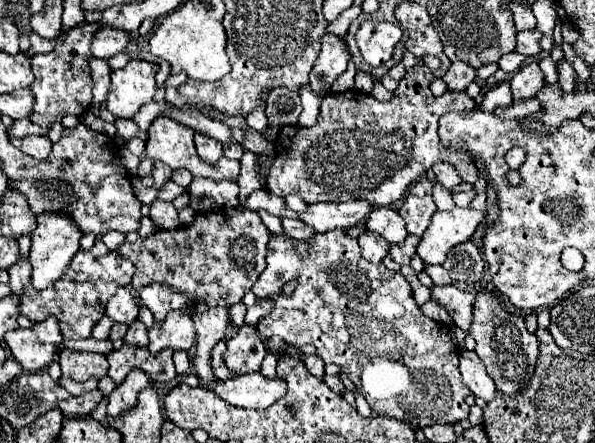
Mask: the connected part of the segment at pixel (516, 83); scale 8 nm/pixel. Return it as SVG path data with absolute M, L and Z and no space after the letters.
M531 61L531 63L523 65L517 73L513 73L509 83L511 83L513 99L523 101L523 99L531 99L537 95L537 91L545 85L545 75L539 69L539 65L535 61Z

